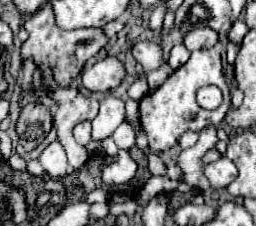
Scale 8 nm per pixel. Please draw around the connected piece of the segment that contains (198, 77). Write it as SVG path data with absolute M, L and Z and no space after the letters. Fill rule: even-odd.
M216 43L212 49L200 49L190 55L190 59L178 67L158 89L150 91L140 101L140 121L148 135L150 151L160 153L174 147L184 131L200 131L204 127L216 127L222 123L224 115L230 109L230 87L226 83L226 75L222 69L222 51L224 45ZM204 85L218 85L224 93L224 101L218 109L206 111L196 103L196 91Z

